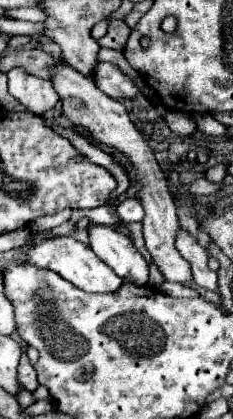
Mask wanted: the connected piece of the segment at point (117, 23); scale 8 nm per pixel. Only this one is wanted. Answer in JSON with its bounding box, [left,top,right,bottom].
[98,20,130,50]

